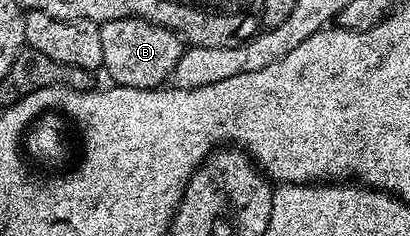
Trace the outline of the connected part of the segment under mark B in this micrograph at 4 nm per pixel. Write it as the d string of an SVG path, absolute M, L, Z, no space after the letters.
M137 16L106 20L100 24L102 34L102 65L103 71L108 71L108 76L113 85L121 88L159 88L171 77L174 66L178 66L178 58L184 52L185 45L181 37L168 28L152 24L148 20L140 20Z

